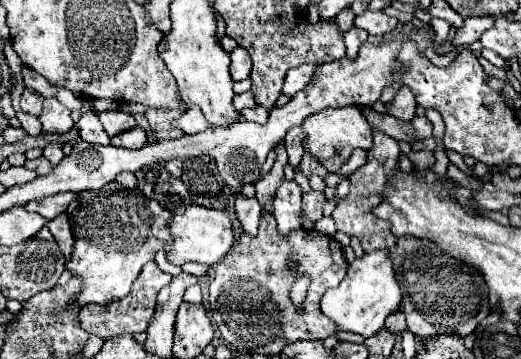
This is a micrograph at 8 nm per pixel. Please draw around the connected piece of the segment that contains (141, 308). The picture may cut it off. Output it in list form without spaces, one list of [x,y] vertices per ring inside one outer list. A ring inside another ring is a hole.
[[[149,261],[143,271],[139,273],[137,281],[133,283],[133,289],[127,297],[111,303],[111,307],[93,307],[93,305],[87,305],[79,311],[79,323],[81,327],[89,333],[89,335],[97,335],[101,337],[103,341],[107,339],[113,339],[117,335],[125,335],[125,333],[139,333],[139,331],[147,331],[147,325],[149,325],[149,319],[153,317],[153,311],[155,311],[155,297],[159,293],[161,287],[165,287],[167,283],[171,281],[171,275],[163,273],[155,261]]]

